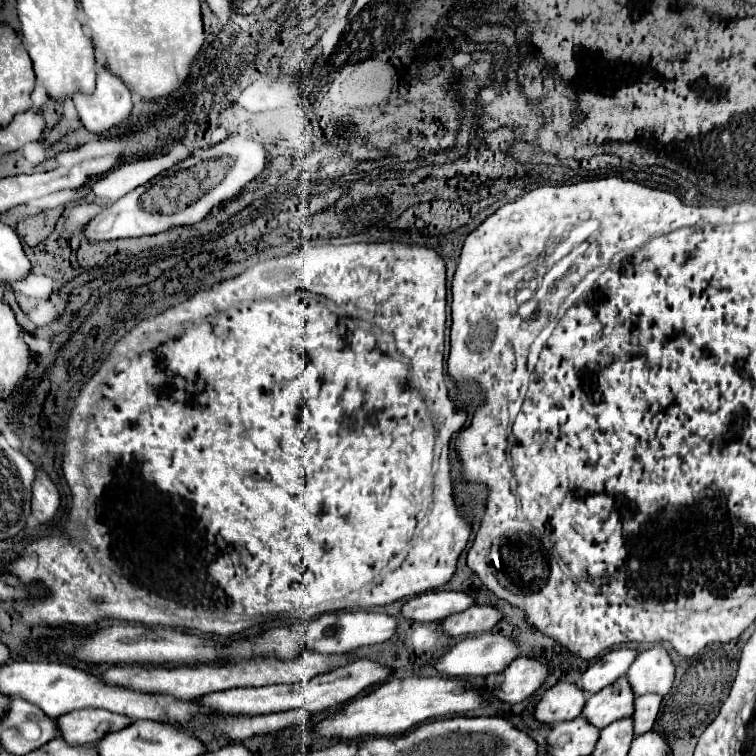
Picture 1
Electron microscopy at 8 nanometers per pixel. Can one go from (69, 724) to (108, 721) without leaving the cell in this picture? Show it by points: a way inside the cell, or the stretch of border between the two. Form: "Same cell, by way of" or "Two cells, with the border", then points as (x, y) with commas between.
Same cell, by way of (88, 725), (98, 718)

